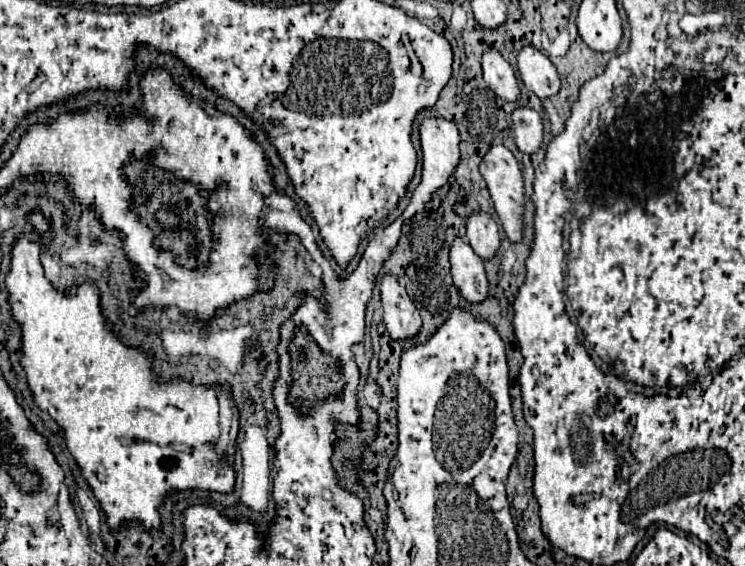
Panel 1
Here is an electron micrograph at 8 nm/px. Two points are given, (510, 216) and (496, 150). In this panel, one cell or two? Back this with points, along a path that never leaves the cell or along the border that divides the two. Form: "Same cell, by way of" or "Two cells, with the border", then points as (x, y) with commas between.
Same cell, by way of (508, 211), (502, 166)

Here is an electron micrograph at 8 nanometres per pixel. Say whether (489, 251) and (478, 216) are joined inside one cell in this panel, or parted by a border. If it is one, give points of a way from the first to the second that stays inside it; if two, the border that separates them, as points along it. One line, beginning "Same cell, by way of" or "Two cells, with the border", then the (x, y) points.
Same cell, by way of (482, 235)

